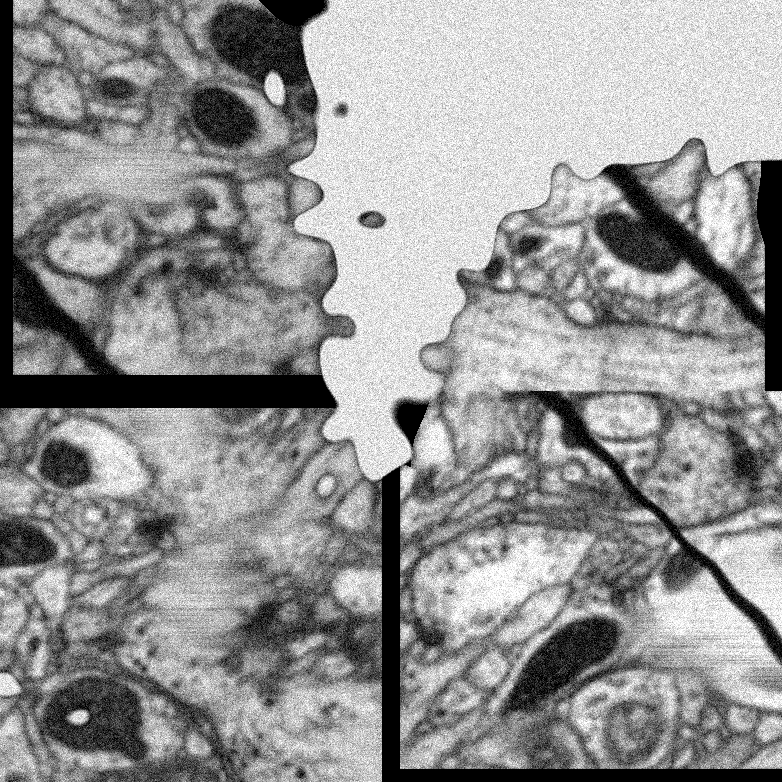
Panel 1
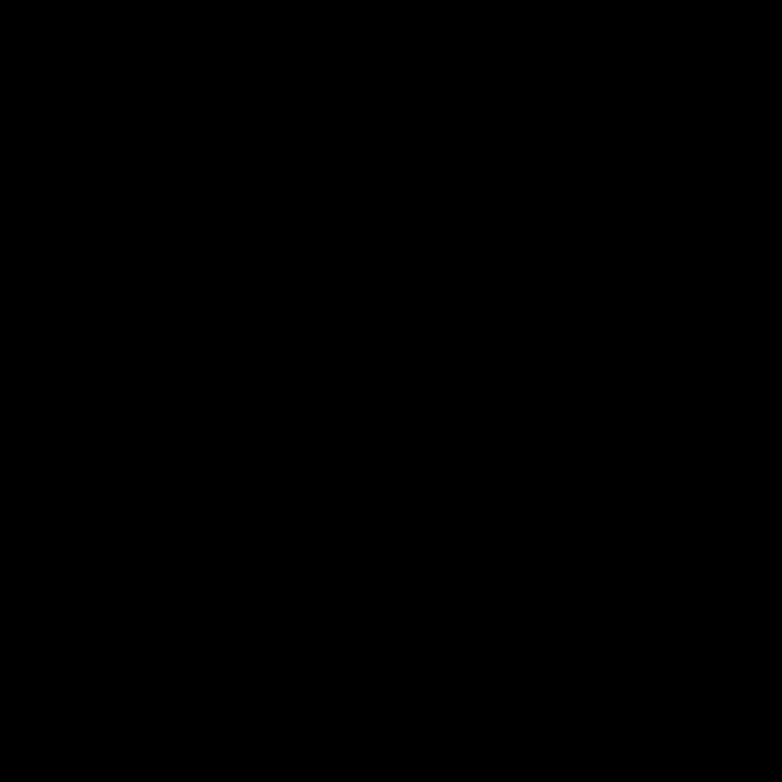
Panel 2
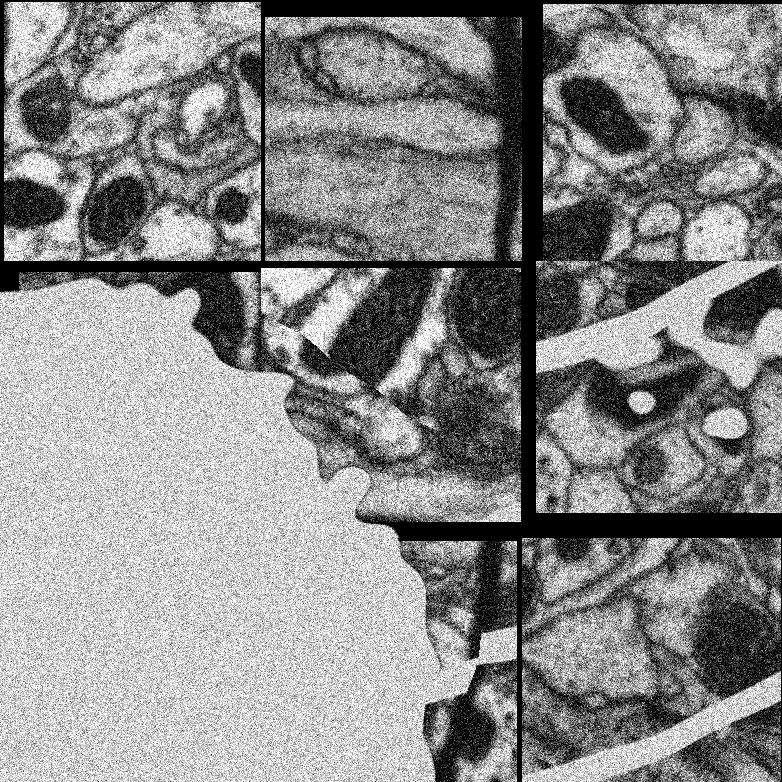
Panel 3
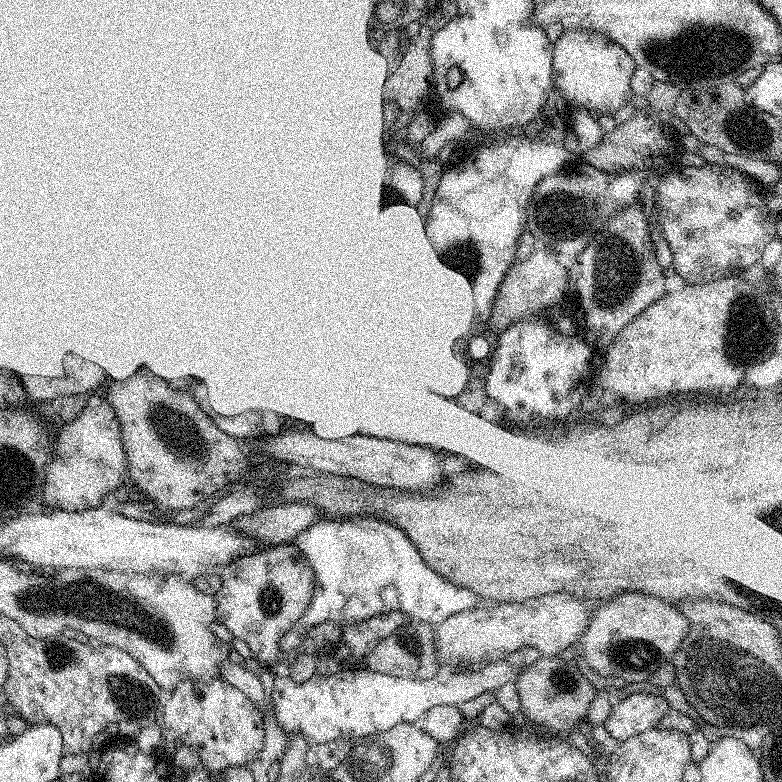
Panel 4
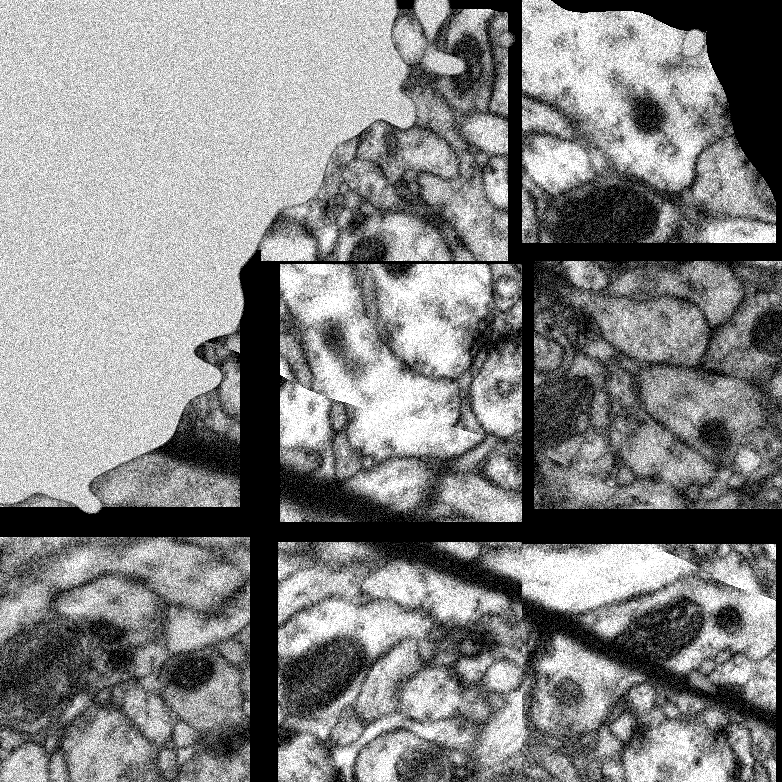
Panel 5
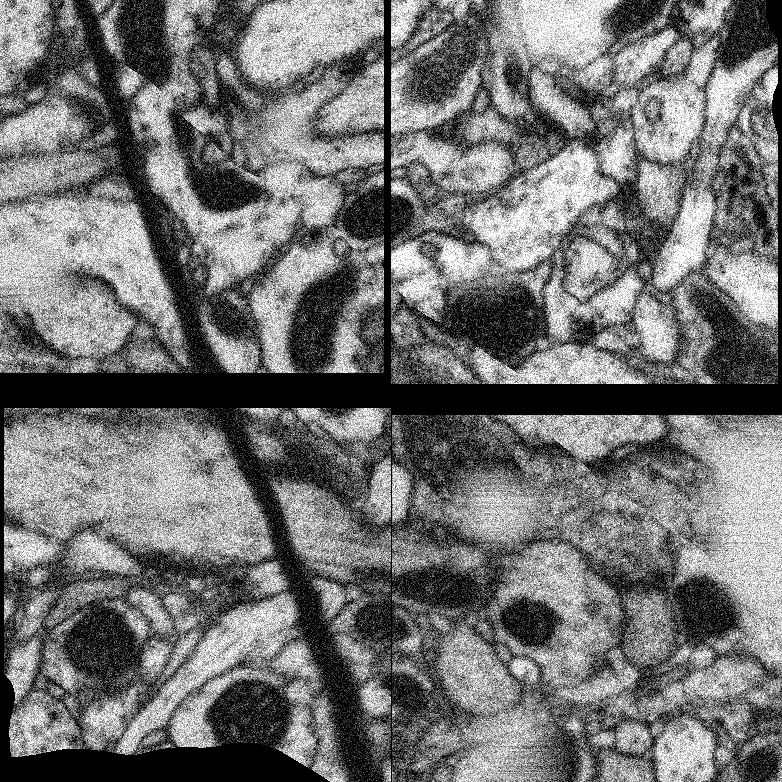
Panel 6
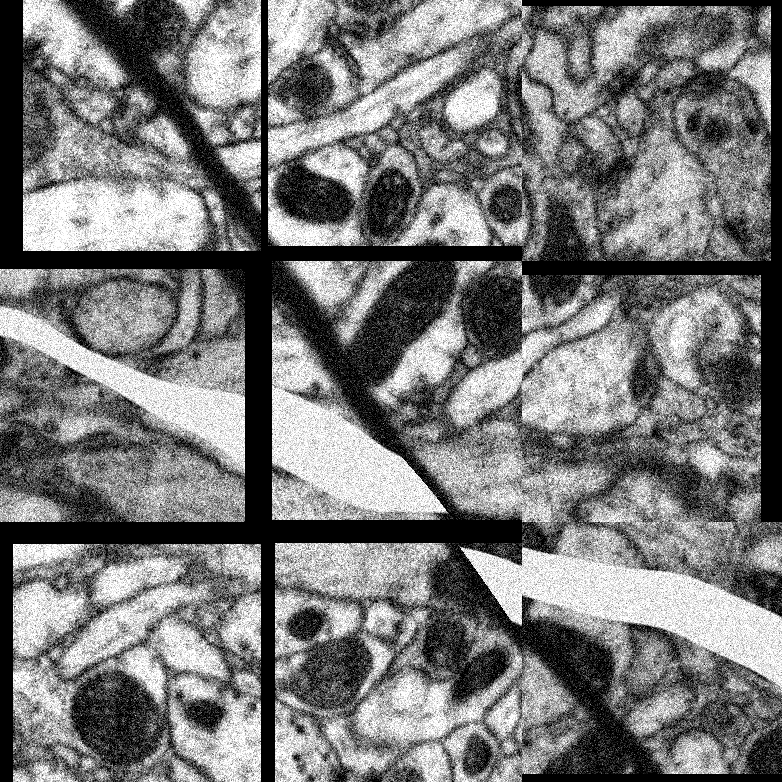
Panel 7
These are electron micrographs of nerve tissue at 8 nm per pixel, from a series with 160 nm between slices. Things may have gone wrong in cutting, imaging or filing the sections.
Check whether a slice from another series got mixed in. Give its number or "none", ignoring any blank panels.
1

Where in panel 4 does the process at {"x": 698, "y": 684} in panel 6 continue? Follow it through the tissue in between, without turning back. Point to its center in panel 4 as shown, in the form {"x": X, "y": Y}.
{"x": 644, "y": 711}

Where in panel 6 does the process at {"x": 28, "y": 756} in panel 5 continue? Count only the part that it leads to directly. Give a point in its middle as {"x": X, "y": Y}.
{"x": 683, "y": 755}

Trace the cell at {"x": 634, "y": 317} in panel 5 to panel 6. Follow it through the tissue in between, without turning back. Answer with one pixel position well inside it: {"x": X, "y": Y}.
{"x": 77, "y": 318}

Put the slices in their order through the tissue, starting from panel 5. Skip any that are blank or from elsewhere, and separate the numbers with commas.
5, 4, 7, 3, 6

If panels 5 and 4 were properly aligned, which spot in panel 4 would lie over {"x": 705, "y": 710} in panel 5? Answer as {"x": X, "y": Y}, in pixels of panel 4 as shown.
{"x": 116, "y": 721}

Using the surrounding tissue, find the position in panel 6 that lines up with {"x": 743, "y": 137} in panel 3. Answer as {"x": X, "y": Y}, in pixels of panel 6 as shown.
{"x": 700, "y": 640}

